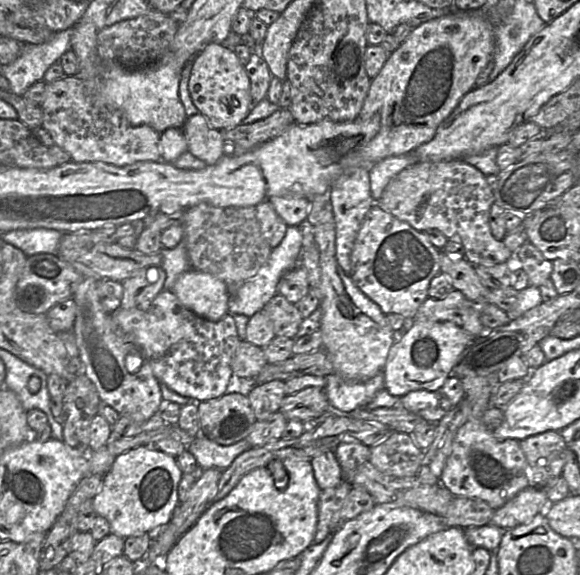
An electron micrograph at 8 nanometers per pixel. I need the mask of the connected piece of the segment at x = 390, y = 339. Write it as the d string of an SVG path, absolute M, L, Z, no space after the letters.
M334 221L313 227L313 240L319 251L323 348L329 353L336 375L353 382L376 376L386 363L394 344L394 330L380 307L368 298L346 274L336 259Z

